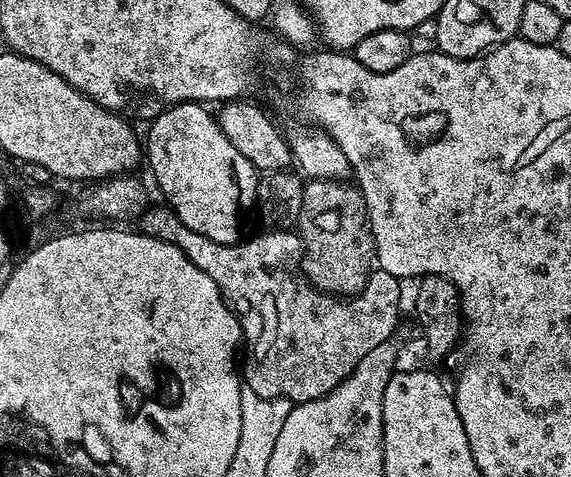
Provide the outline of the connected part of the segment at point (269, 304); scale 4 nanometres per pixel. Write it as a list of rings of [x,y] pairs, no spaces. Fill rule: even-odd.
[[[158,205],[143,211],[137,222],[138,229],[157,240],[165,240],[181,248],[181,252],[185,252],[185,256],[189,256],[189,260],[193,260],[193,264],[197,264],[197,268],[201,268],[201,272],[205,272],[213,284],[217,284],[224,304],[235,313],[239,327],[243,330],[247,363],[241,366],[242,381],[246,389],[257,392],[257,396],[287,398],[292,404],[317,400],[344,382],[353,368],[357,368],[357,364],[361,364],[361,360],[373,352],[373,348],[392,341],[391,333],[399,322],[399,301],[403,298],[403,290],[399,287],[402,286],[401,280],[397,276],[375,268],[361,293],[351,298],[323,294],[301,273],[303,242],[298,233],[272,230],[262,232],[248,242],[240,240],[233,244],[217,244],[217,240],[209,240],[209,236],[193,232],[193,228],[186,226],[170,206]]]

